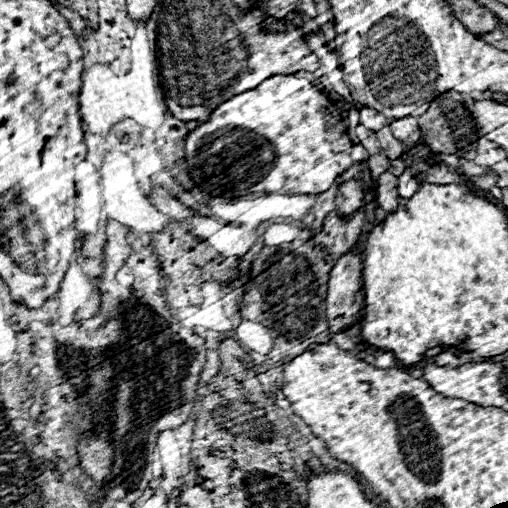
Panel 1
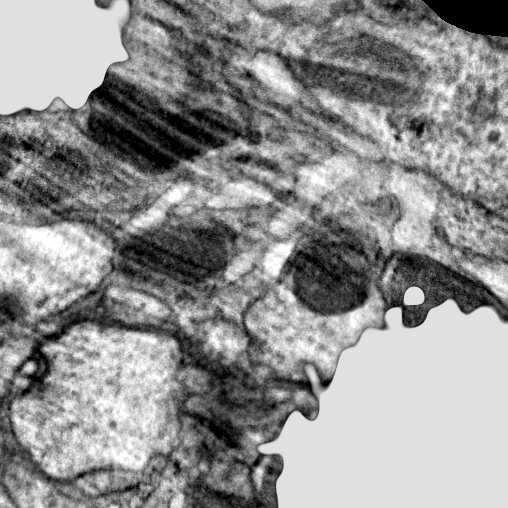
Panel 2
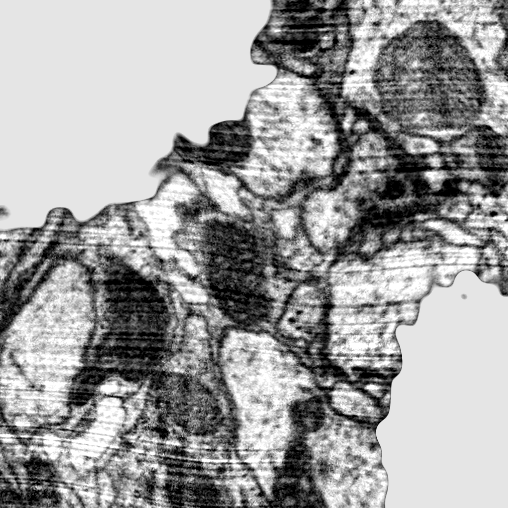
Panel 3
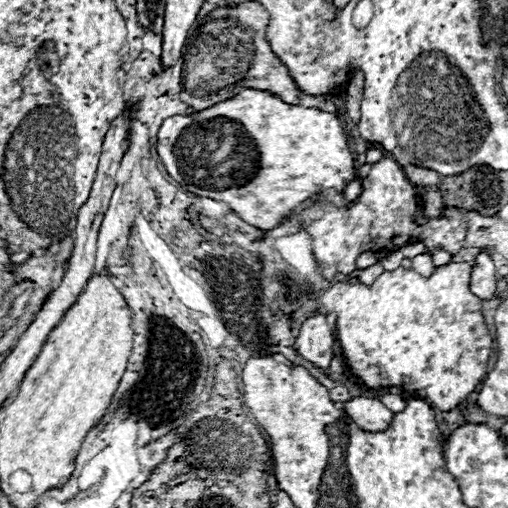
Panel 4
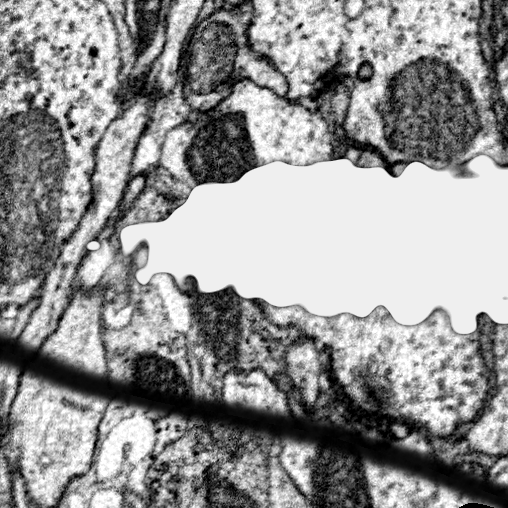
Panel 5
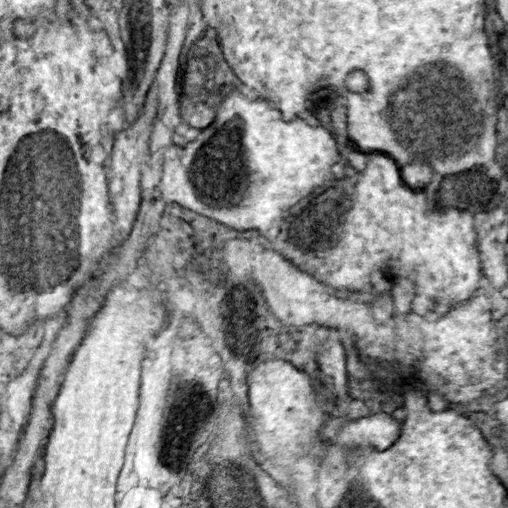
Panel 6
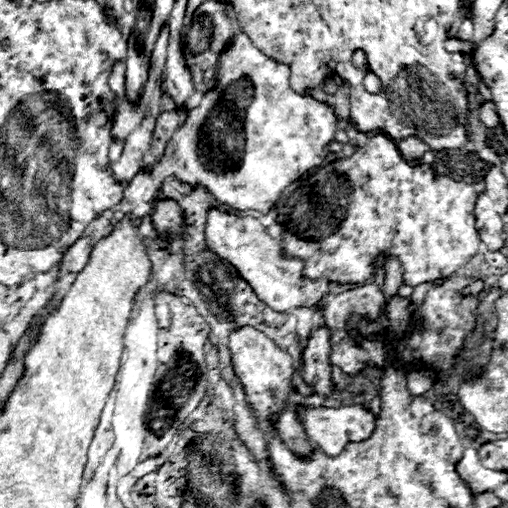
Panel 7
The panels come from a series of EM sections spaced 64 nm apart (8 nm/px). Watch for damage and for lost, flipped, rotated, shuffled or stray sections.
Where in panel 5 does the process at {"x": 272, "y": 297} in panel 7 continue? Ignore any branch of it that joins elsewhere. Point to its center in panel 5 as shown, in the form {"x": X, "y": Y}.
{"x": 424, "y": 362}

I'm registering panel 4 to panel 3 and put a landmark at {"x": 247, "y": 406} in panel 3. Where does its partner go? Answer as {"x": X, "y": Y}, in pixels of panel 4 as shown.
{"x": 279, "y": 431}

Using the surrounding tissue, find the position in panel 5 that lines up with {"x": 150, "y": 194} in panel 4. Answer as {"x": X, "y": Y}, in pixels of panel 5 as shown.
{"x": 160, "y": 206}

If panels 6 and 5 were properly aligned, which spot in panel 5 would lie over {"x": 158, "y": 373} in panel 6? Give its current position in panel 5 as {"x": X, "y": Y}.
{"x": 125, "y": 356}

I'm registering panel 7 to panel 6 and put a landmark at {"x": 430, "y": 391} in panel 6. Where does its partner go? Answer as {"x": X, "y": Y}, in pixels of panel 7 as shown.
{"x": 410, "y": 375}

